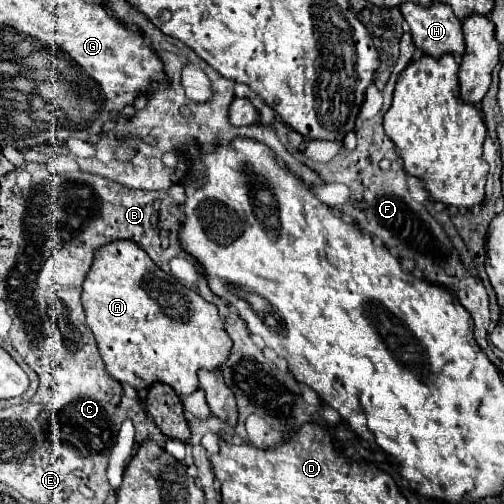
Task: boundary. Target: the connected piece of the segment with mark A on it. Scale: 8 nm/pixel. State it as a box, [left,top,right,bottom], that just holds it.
[83,241,233,397]

